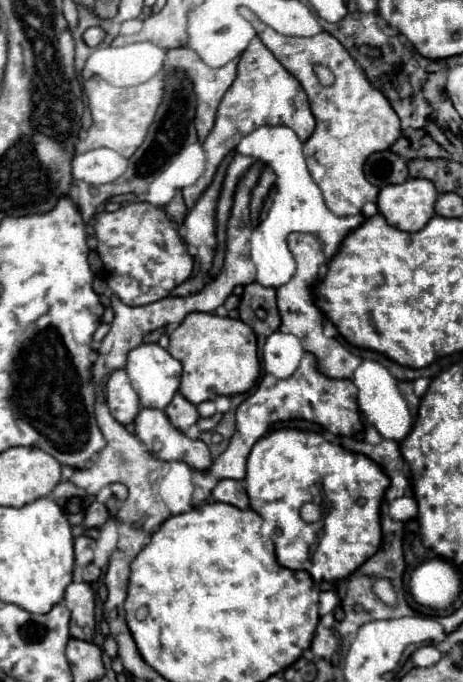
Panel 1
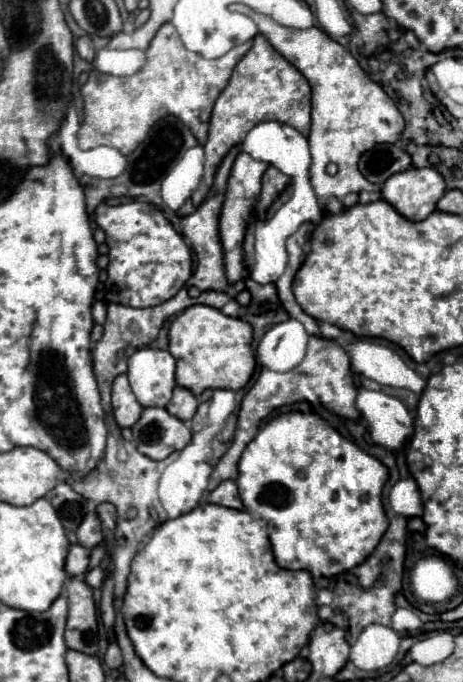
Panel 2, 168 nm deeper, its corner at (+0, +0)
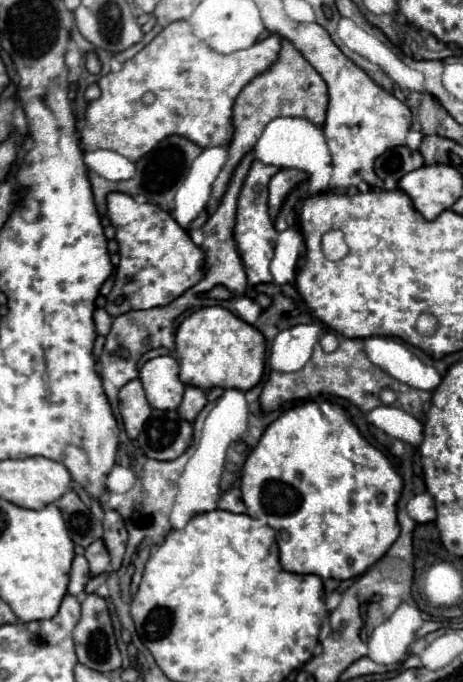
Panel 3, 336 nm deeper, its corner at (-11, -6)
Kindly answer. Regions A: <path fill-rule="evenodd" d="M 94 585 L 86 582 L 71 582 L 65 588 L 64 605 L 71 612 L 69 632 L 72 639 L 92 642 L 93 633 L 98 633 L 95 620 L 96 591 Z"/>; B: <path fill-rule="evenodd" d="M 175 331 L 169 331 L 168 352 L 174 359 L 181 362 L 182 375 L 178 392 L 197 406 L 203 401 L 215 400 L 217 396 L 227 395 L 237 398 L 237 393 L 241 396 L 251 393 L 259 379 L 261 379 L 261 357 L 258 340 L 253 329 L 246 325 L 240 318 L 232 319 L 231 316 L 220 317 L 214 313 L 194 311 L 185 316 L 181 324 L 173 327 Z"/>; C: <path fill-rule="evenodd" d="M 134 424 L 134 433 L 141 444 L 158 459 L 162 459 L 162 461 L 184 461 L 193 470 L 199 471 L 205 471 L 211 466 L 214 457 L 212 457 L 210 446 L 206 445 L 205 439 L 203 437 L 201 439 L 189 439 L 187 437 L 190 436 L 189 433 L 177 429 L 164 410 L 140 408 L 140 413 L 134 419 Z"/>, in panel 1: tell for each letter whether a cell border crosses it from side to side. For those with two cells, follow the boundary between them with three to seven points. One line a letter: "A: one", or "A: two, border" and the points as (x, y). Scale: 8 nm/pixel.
A: one
B: one
C: one

